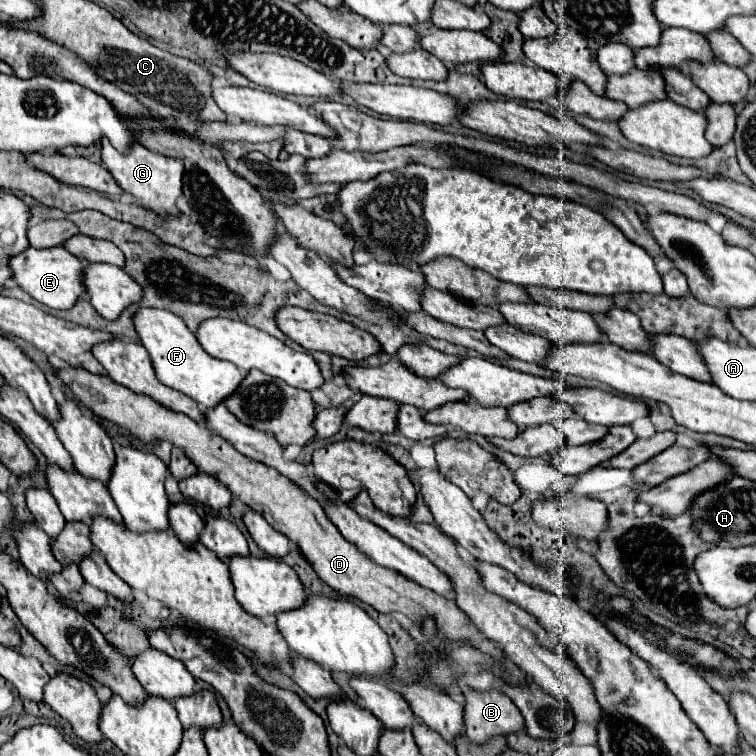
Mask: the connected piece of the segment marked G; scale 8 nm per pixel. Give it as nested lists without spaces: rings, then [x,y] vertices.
[[[102,139],[102,165],[112,173],[116,183],[126,191],[132,193],[142,207],[156,211],[158,215],[178,215],[176,199],[182,193],[182,175],[184,167],[180,159],[172,159],[166,155],[156,155],[154,151],[148,151],[140,143],[132,143],[126,153],[116,151],[108,139]]]

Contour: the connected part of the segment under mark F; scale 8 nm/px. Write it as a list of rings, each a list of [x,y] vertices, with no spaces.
[[[140,309],[134,317],[134,325],[142,345],[152,357],[156,377],[164,385],[198,401],[202,409],[212,409],[214,405],[224,403],[224,399],[232,395],[232,391],[236,391],[236,387],[244,381],[244,375],[246,375],[244,371],[240,371],[236,365],[228,361],[218,361],[210,357],[200,347],[196,335],[174,313],[164,309]]]

